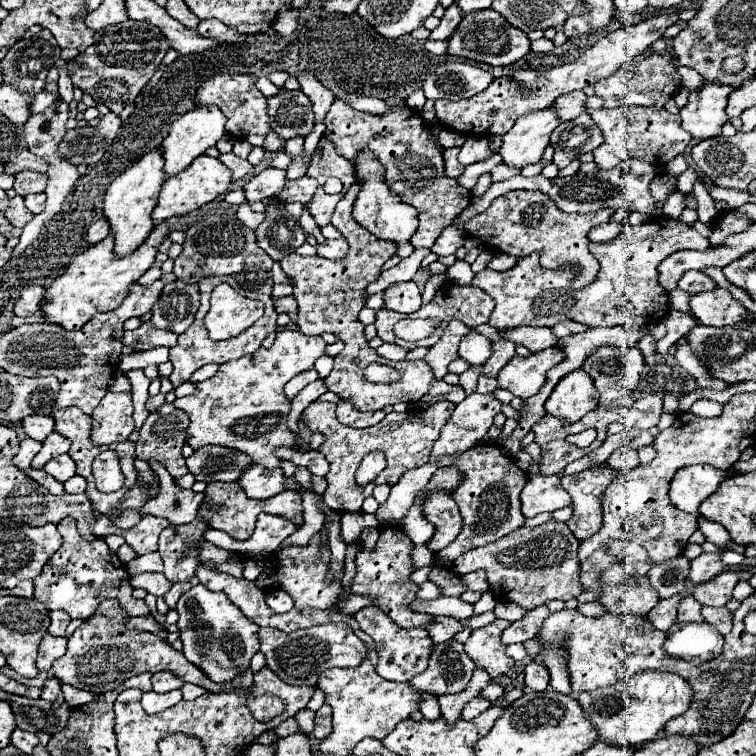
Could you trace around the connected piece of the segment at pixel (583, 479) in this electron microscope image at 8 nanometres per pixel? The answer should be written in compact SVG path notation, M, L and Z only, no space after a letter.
M609 467L587 469L569 477L561 477L561 485L573 499L573 517L567 527L579 541L589 539L601 527L601 499L607 485L615 479L617 471Z

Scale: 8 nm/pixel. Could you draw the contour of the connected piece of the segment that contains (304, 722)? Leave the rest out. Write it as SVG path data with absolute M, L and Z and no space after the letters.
M303 709L303 711L299 711L299 715L295 715L301 733L305 733L305 735L313 733L313 717L315 717L315 713L309 709Z

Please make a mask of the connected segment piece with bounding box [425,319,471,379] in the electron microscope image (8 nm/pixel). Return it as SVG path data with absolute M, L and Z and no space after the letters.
M451 319L449 325L445 327L441 339L433 347L429 347L429 351L425 355L425 361L431 365L431 369L433 369L437 379L443 379L449 373L447 367L457 357L459 343L461 343L463 335L467 335L467 331L471 331L471 329L465 327L457 319Z

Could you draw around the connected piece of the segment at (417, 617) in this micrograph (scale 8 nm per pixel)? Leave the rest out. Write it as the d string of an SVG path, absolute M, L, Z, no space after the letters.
M381 527L381 535L377 545L369 551L365 547L359 549L355 557L355 577L351 581L351 591L357 595L369 595L375 597L373 605L377 605L383 613L387 613L399 627L423 627L427 629L435 617L429 613L419 613L411 609L411 603L417 599L419 585L415 585L409 577L413 573L411 567L411 539L399 529L399 527Z

